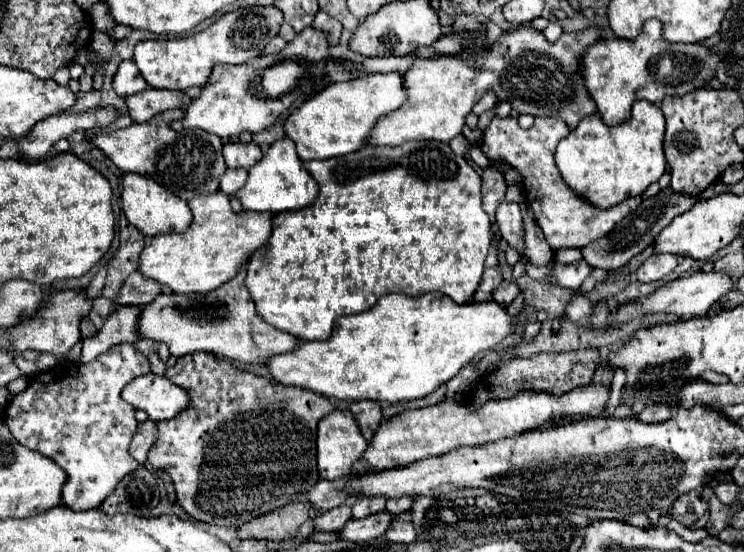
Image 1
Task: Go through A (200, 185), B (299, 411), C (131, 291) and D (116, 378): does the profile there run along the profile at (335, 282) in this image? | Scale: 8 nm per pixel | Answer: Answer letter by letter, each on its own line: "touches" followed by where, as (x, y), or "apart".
A: apart
B: apart
C: apart
D: apart

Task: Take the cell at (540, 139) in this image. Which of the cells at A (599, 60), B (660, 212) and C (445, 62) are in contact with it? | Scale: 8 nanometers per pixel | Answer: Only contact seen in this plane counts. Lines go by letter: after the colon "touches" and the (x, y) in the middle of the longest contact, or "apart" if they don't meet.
A: apart
B: touches (613, 226)
C: touches (556, 117)

